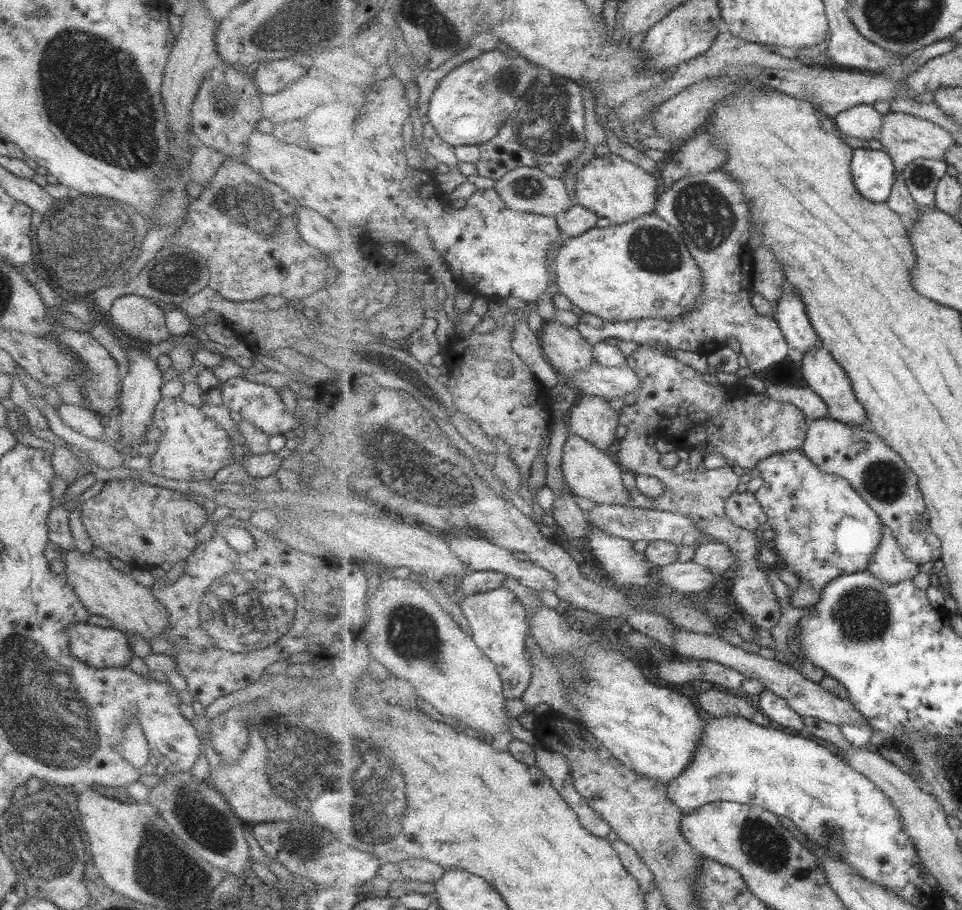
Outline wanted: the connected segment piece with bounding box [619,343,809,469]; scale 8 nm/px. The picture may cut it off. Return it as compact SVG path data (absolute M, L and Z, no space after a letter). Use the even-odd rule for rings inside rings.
M653 344L641 345L627 358L628 365L640 378L641 390L637 393L635 404L625 406L619 412L620 424L628 427L630 432L639 432L645 436L651 427L656 427L659 436L674 446L675 451L687 453L694 449L702 456L723 455L727 464L742 469L757 468L765 458L775 454L785 454L791 450L801 450L809 430L808 419L801 409L793 404L777 402L767 392L753 393L742 383L719 384L713 386L703 380L701 373L687 364L683 364Z

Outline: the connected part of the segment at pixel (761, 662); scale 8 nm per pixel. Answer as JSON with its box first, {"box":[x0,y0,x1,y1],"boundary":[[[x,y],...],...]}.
{"box":[674,629,869,724],"boundary":[[[679,629],[674,634],[674,653],[682,659],[699,659],[718,662],[729,668],[738,670],[744,674],[746,679],[756,679],[775,694],[781,695],[793,710],[802,717],[813,717],[831,724],[854,724],[869,723],[864,714],[861,714],[854,704],[848,699],[843,700],[836,694],[825,690],[819,682],[812,681],[812,677],[806,672],[797,672],[791,665],[778,660],[778,658],[767,659],[759,654],[747,652],[739,646],[729,644],[715,634],[697,633]]]}

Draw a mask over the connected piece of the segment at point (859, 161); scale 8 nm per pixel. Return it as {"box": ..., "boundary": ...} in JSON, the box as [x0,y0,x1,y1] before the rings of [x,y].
{"box":[852,148,896,203],"boundary":[[[856,148],[852,173],[860,194],[875,203],[887,203],[896,184],[892,155],[886,151]]]}

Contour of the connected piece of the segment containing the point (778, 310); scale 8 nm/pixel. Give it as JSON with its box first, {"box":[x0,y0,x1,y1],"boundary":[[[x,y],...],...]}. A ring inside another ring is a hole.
{"box":[773,284,821,355],"boundary":[[[790,284],[778,300],[773,311],[773,318],[780,324],[790,348],[798,350],[803,355],[821,341],[820,335],[810,321],[807,306]]]}

